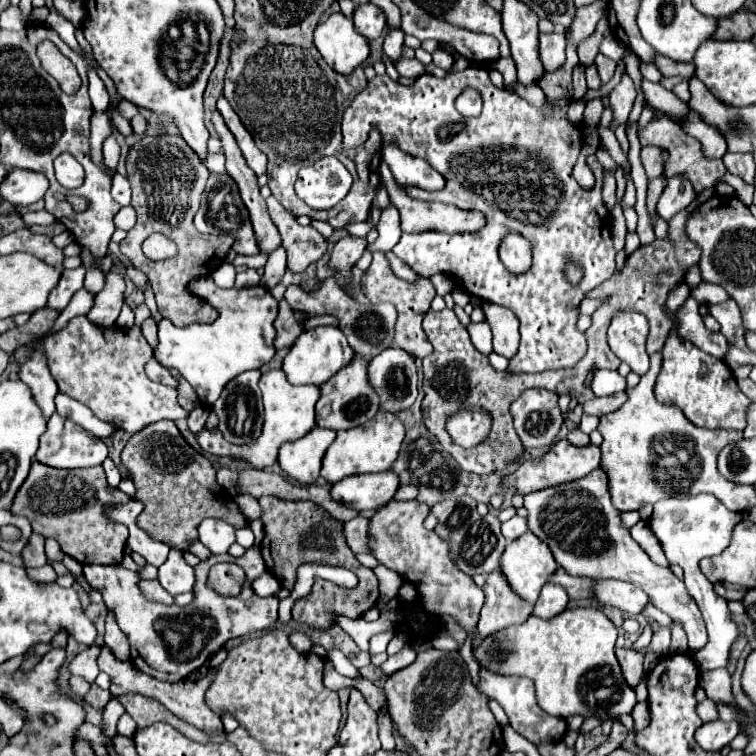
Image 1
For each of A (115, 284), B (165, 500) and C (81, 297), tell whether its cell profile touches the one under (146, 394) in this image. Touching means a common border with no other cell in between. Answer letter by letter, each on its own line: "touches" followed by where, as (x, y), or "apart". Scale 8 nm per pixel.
A: touches (98, 324)
B: touches (154, 422)
C: touches (67, 323)

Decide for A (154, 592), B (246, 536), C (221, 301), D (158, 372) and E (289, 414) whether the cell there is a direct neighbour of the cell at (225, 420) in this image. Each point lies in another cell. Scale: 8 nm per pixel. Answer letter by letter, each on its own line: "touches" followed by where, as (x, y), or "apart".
A: apart
B: apart
C: touches (230, 380)
D: apart
E: touches (262, 422)

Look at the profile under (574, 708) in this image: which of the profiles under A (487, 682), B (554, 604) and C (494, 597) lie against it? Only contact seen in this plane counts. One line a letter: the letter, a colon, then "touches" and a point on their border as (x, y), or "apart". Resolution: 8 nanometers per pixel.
A: touches (534, 689)
B: touches (551, 617)
C: touches (508, 626)

